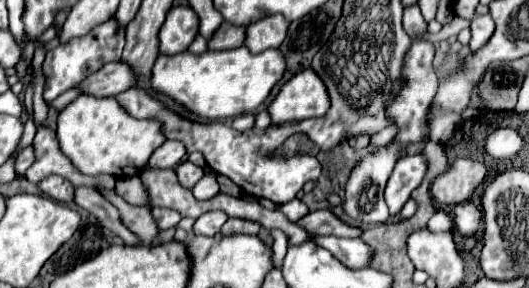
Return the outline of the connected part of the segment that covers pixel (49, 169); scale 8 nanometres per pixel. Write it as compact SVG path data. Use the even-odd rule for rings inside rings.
M39 125L37 127L37 135L33 139L33 147L35 147L37 161L33 163L33 167L25 175L31 183L37 185L45 177L49 177L49 175L63 175L65 179L71 179L71 183L75 187L77 185L91 185L91 187L95 187L97 183L101 183L105 187L113 187L113 177L87 177L87 175L81 175L73 167L73 163L65 155L61 155L55 129Z

